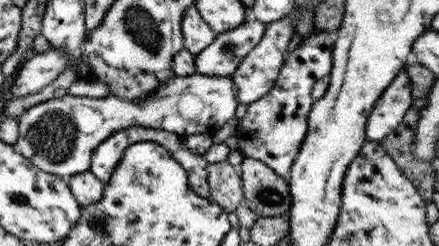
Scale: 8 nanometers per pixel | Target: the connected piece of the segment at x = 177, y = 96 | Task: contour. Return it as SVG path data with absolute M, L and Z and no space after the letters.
M199 74L175 76L143 99L121 99L113 95L91 98L65 94L29 107L18 121L16 148L33 165L46 173L70 179L90 171L93 150L105 138L129 126L149 126L181 134L214 134L229 120L235 119L239 105L237 88L231 76Z

